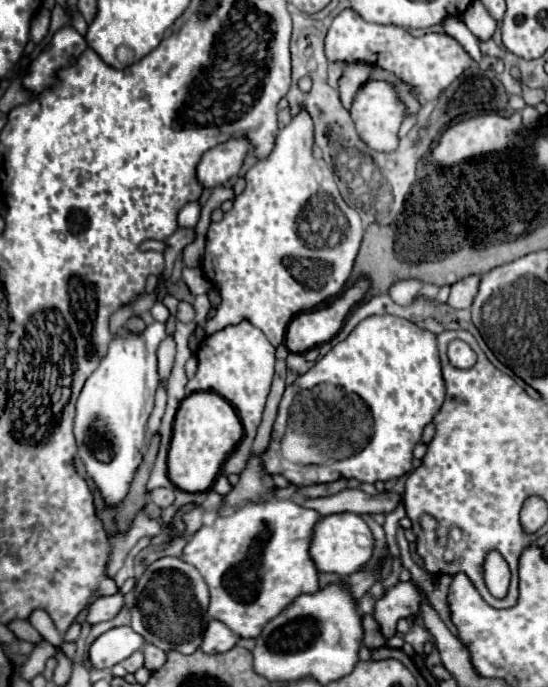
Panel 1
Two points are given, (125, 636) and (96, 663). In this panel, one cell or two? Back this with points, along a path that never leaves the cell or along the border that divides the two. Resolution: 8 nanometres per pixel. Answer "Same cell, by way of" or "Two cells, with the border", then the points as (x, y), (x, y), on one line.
Same cell, by way of (96, 662)

